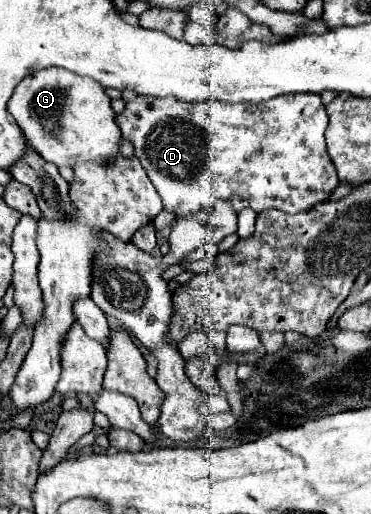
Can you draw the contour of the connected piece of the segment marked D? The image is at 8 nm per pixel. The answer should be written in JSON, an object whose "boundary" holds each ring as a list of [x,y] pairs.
{"boundary":[[[297,92],[252,103],[235,102],[233,106],[229,102],[211,100],[185,104],[171,96],[137,96],[127,102],[125,110],[117,114],[115,120],[123,132],[123,138],[135,146],[135,156],[163,198],[165,210],[171,210],[177,216],[209,210],[217,200],[231,200],[237,212],[249,206],[257,214],[269,208],[297,214],[301,210],[309,210],[317,202],[329,200],[333,190],[339,186],[339,180],[325,148],[325,128],[329,124],[329,116],[321,96],[315,92]]]}

